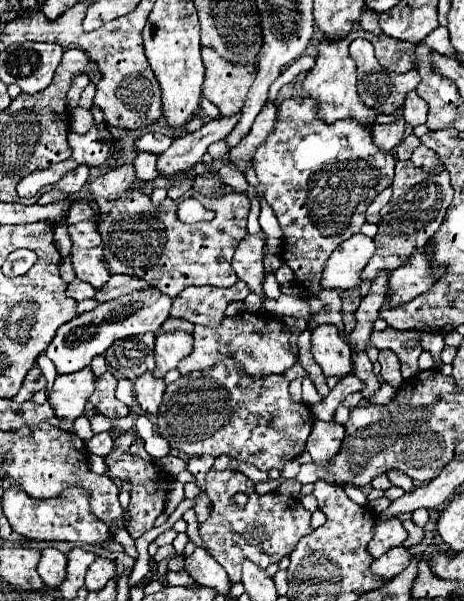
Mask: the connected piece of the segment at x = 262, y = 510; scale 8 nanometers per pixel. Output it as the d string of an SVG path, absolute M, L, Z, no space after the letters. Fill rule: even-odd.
M211 468L205 478L205 492L211 498L211 516L207 522L199 526L199 534L207 544L207 552L225 568L229 580L235 584L241 580L241 564L243 560L255 562L259 568L267 568L271 562L279 562L283 556L289 556L295 544L313 532L309 520L311 512L307 512L297 498L283 494L257 494L255 484L243 476L243 472L235 470L215 470ZM245 492L249 496L245 506L233 504L233 496Z

